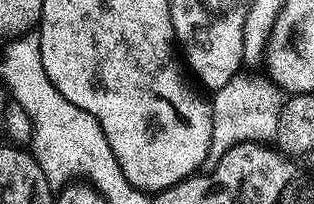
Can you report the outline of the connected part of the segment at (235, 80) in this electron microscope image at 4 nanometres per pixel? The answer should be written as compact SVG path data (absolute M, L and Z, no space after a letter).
M241 71L232 77L232 80L222 86L211 98L213 113L212 144L203 168L210 170L215 167L231 148L248 142L268 143L273 140L278 125L278 117L284 102L281 88L275 86L264 75L248 75Z

